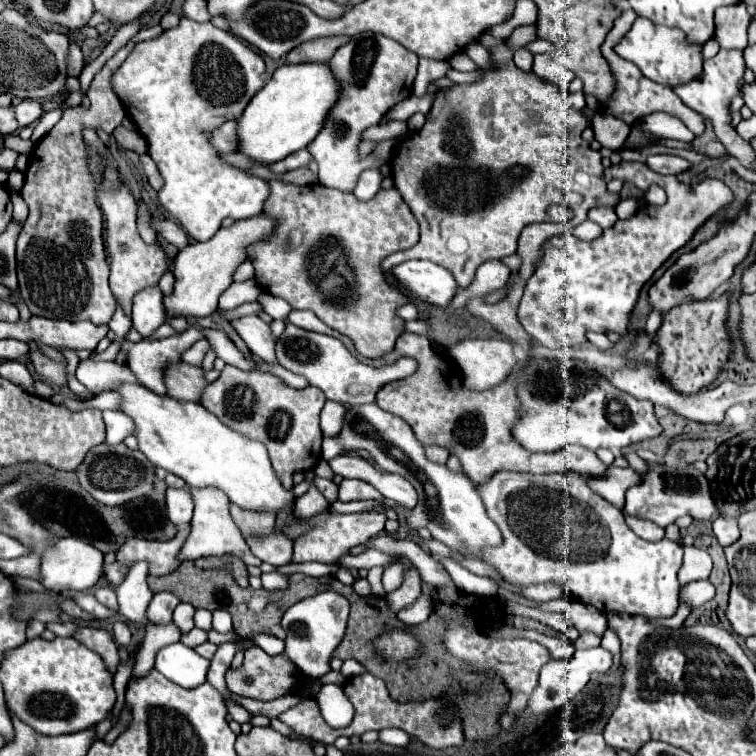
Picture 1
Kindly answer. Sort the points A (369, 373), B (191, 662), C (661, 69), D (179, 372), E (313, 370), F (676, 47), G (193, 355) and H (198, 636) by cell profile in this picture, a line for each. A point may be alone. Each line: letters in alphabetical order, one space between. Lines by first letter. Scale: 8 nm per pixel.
A E
B
C F
D
G
H

